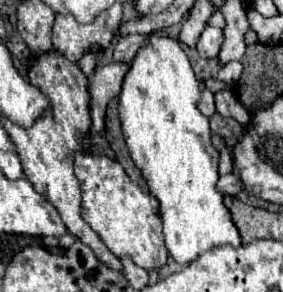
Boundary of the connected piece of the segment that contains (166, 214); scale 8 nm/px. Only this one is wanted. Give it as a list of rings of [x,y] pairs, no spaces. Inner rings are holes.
[[[159,32],[147,34],[147,44],[141,46],[141,50],[135,54],[131,68],[123,78],[119,94],[119,118],[131,158],[139,166],[143,178],[147,180],[151,194],[159,200],[165,244],[173,260],[179,264],[189,264],[199,254],[215,246],[223,244],[231,244],[235,248],[241,246],[241,236],[231,220],[229,210],[223,204],[223,196],[215,188],[219,178],[217,176],[219,152],[211,144],[209,120],[197,108],[199,98],[201,98],[199,80],[195,78],[195,72],[179,40],[163,36]]]

